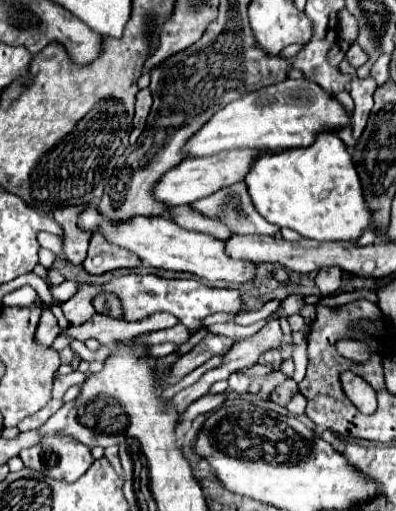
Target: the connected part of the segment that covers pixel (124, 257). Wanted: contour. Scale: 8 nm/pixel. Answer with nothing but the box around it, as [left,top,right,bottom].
[84,233,140,275]

